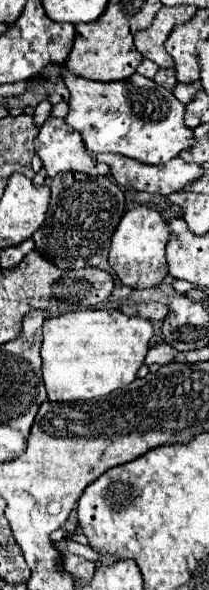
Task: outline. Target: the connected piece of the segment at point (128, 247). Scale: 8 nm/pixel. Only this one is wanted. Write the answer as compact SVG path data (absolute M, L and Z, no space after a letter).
M135 207L127 211L117 225L109 247L109 265L113 267L121 283L133 289L157 287L169 273L165 261L167 239L169 239L169 227L157 209Z

